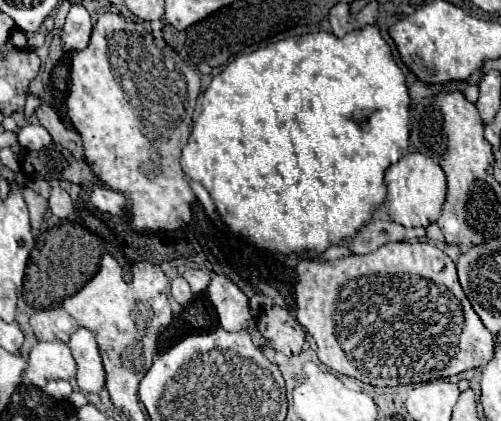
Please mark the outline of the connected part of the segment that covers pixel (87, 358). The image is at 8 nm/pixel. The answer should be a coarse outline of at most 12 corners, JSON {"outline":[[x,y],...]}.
{"outline":[[86,328],[68,346],[78,364],[76,382],[86,394],[106,386],[96,336]]}

